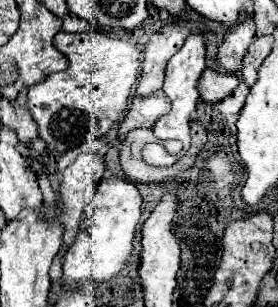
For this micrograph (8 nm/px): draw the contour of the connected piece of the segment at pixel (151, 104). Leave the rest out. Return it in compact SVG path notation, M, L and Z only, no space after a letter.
M162 89L148 97L134 97L130 109L126 111L126 117L120 123L120 131L118 131L120 139L124 139L126 133L136 127L152 127L158 117L168 113L168 109L170 109L170 101Z

